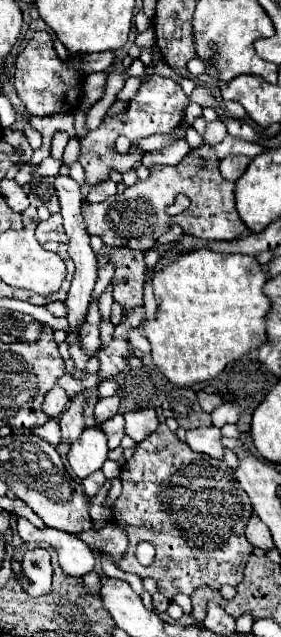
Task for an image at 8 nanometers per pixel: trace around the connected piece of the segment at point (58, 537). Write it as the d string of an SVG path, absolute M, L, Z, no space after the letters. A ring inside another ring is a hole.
M19 518L17 532L25 542L51 544L59 554L59 564L61 564L63 572L67 572L69 576L81 578L81 576L93 572L93 566L95 566L93 550L77 534L67 534L67 532L51 530L51 528L39 530L27 518Z

